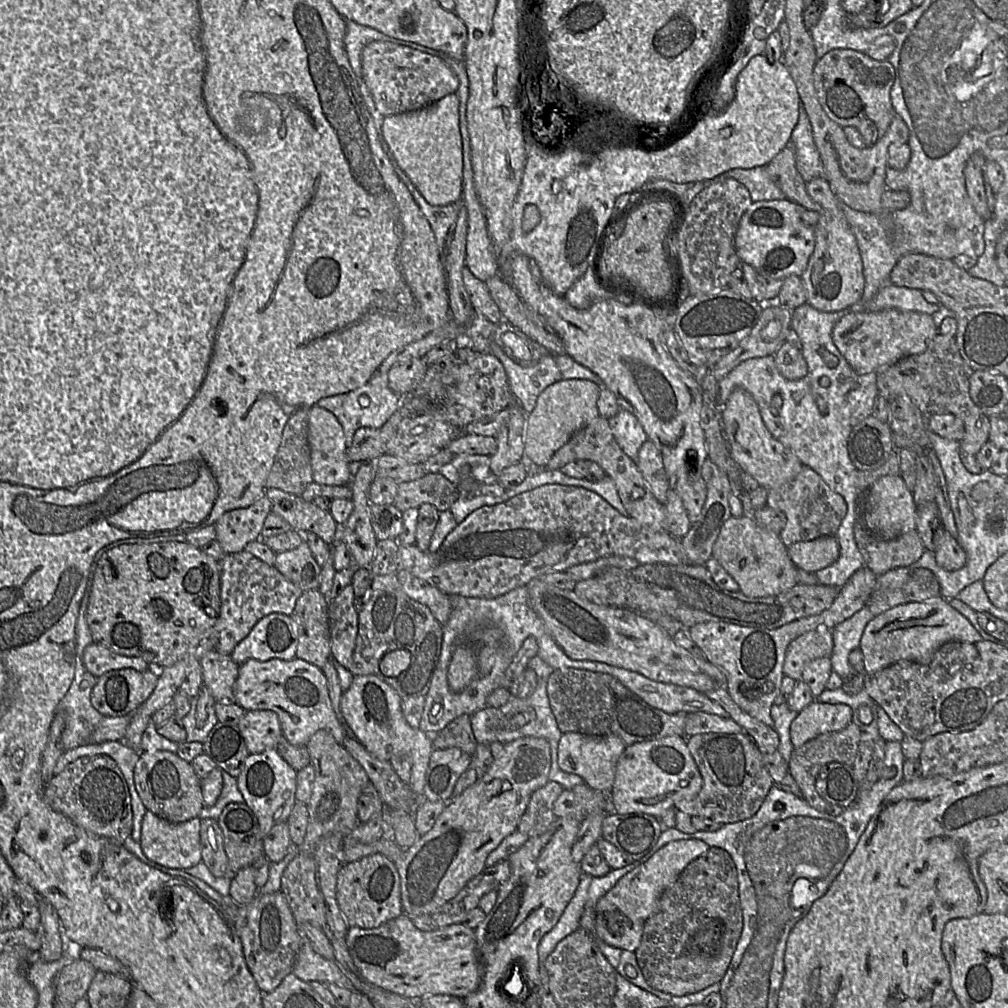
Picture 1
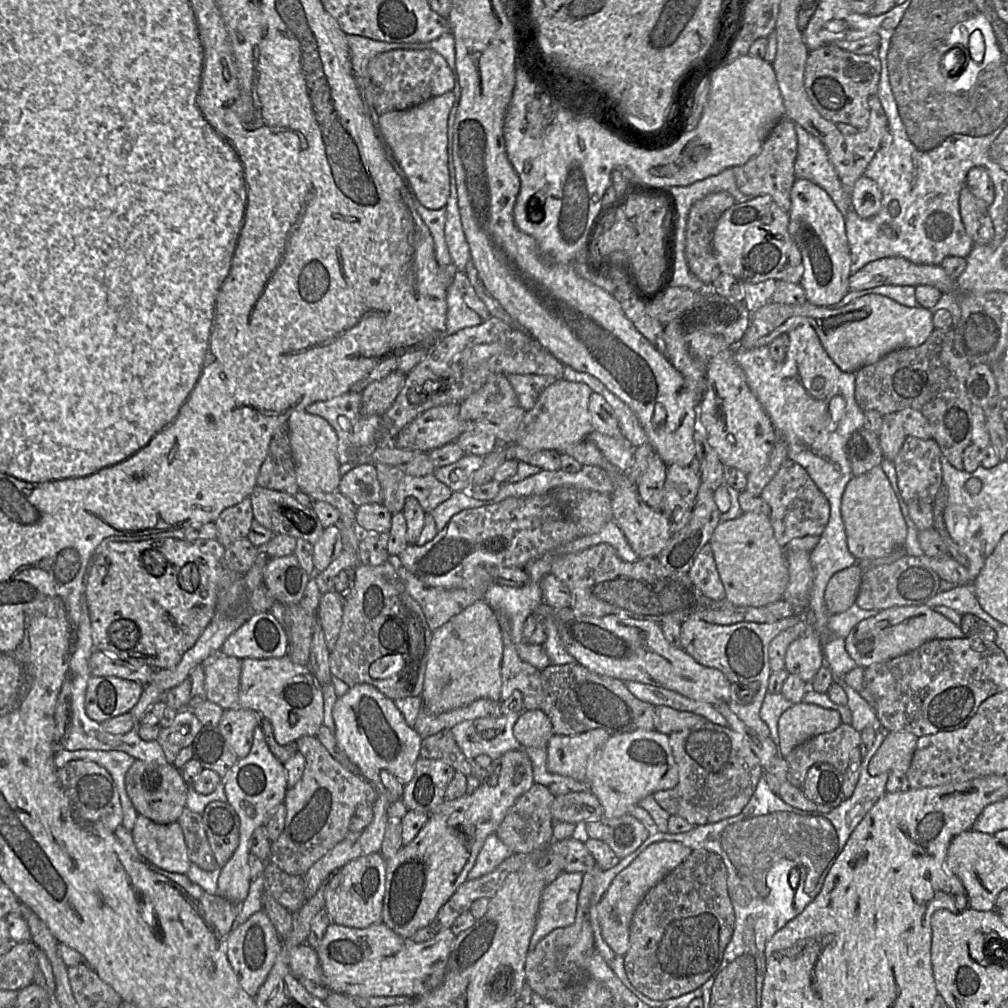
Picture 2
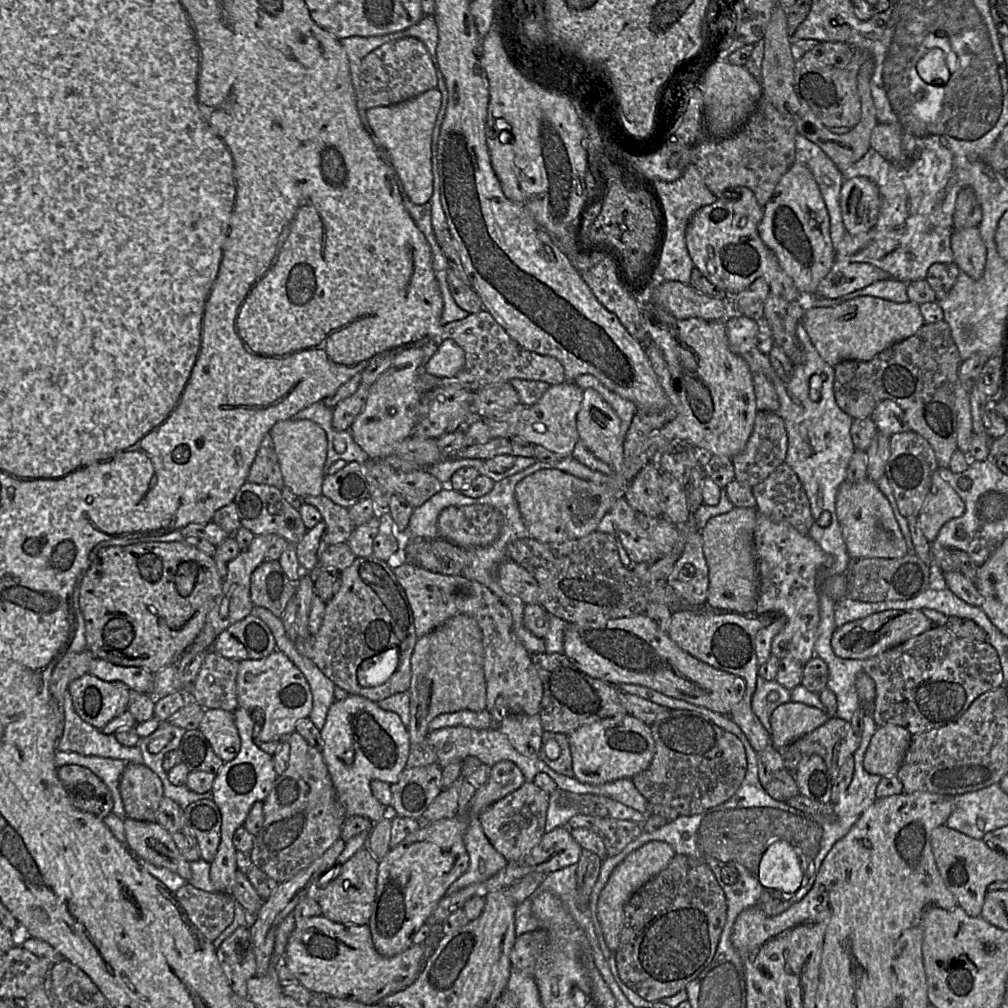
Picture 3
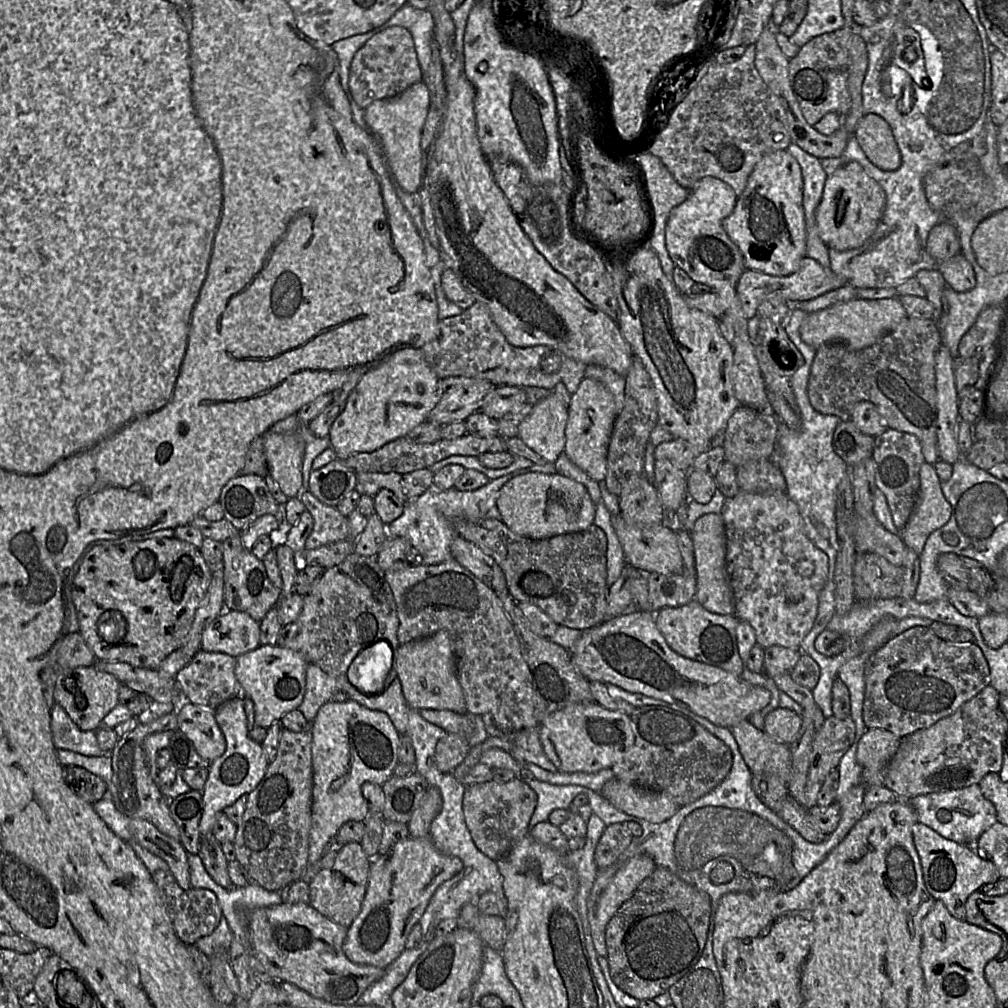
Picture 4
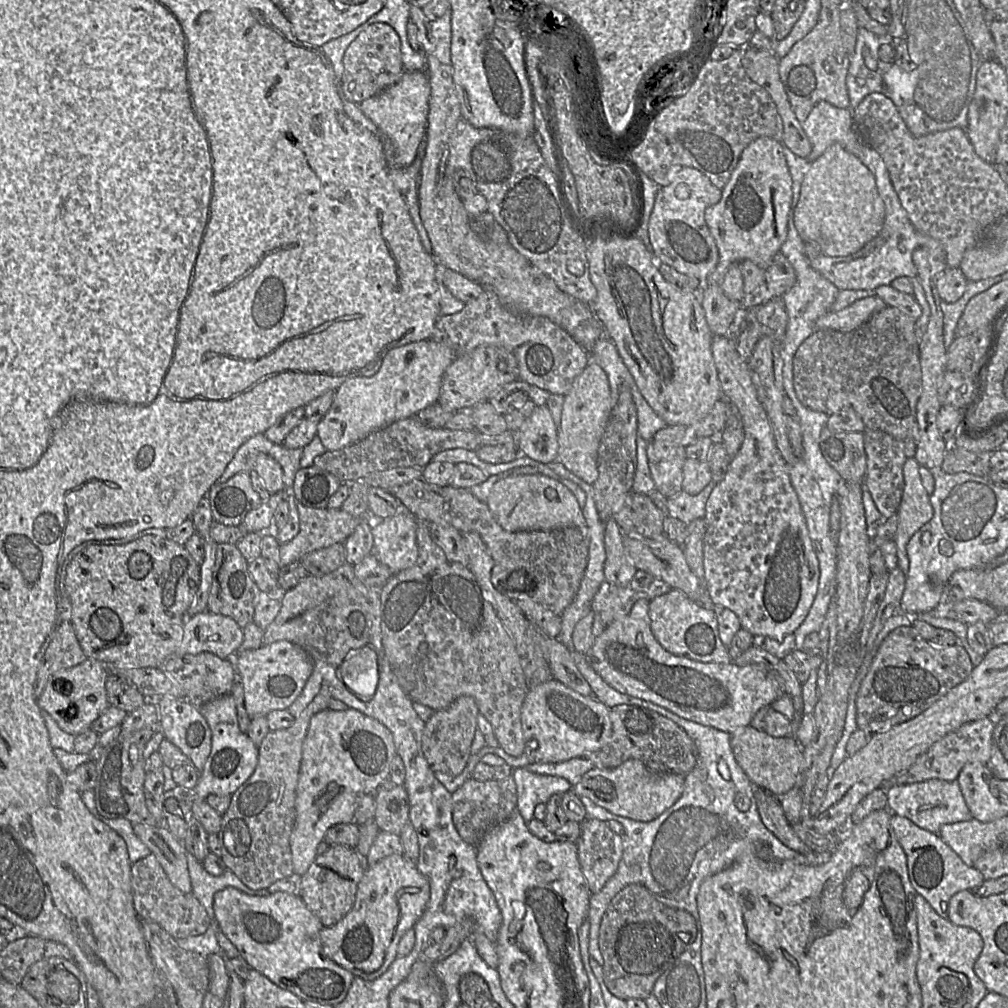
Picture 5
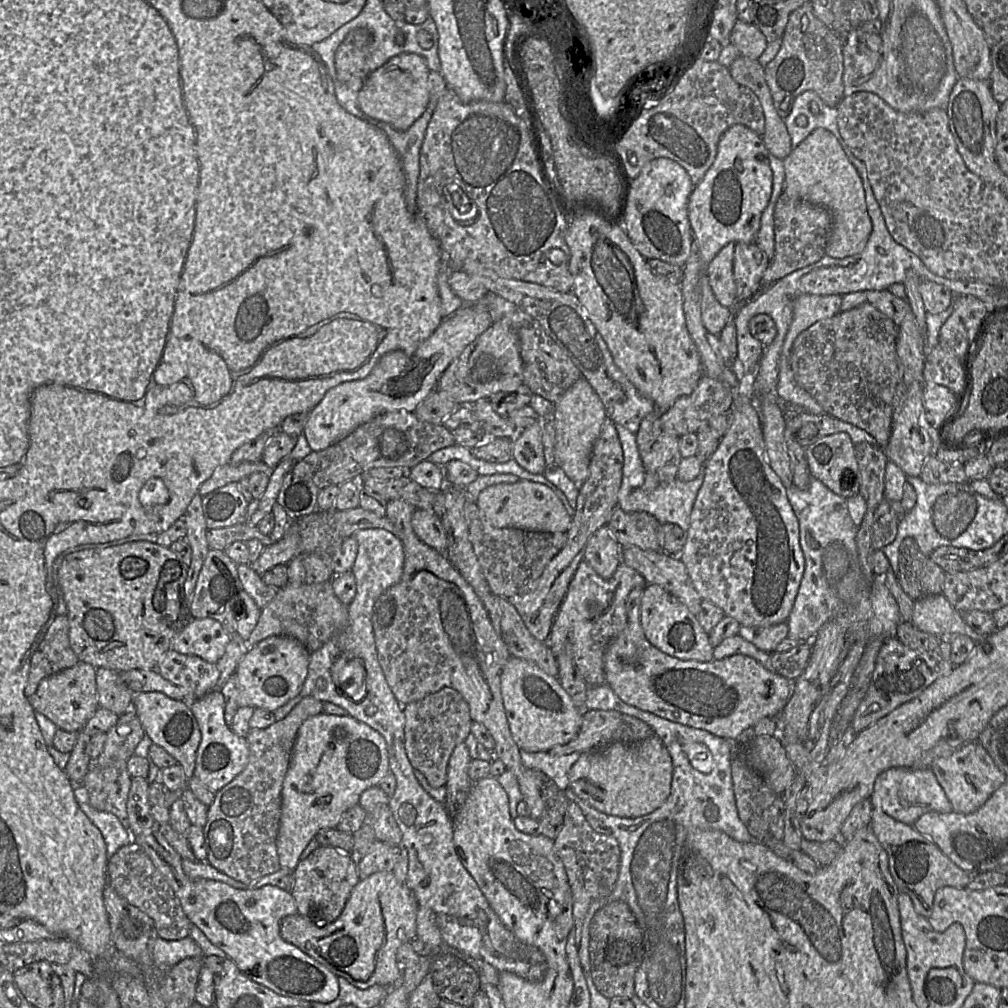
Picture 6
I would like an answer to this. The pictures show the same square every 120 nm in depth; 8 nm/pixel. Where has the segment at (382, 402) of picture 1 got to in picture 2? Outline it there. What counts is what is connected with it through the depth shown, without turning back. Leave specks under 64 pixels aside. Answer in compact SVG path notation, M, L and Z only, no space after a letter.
M347 391L330 400L314 402L305 408L309 414L318 415L329 422L338 436L337 459L340 464L347 462L366 463L371 461L371 455L379 440L381 416L361 414L361 392Z

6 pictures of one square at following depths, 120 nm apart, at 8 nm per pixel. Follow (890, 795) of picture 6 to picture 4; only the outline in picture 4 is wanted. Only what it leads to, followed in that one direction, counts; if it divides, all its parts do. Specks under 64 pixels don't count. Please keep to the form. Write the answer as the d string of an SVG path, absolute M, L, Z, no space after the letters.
M979 785L928 793L907 800L918 815L918 821L941 836L959 844L974 846L979 837L998 822L994 804L985 798Z

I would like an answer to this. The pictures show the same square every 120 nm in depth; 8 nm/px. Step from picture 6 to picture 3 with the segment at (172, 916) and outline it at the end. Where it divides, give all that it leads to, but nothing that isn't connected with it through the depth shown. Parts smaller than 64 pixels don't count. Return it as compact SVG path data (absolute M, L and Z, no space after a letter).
M186 883L174 892L190 921L214 941L233 921L236 899L229 893L207 892Z

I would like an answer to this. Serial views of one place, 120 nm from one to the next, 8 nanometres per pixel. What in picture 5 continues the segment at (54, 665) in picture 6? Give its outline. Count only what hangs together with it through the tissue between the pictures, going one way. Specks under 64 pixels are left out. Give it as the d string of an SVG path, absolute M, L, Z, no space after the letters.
M60 621L37 673L34 685L36 699L42 694L52 673L78 665L86 660L86 658L72 623L70 621Z

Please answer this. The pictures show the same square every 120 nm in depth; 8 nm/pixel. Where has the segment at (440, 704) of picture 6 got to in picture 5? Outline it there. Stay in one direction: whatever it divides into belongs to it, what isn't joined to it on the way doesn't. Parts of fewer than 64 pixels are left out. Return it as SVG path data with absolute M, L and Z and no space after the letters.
M460 696L446 709L434 711L425 721L421 747L425 759L434 772L458 775L463 771L471 755L470 747L477 729L478 714L475 700L470 696Z

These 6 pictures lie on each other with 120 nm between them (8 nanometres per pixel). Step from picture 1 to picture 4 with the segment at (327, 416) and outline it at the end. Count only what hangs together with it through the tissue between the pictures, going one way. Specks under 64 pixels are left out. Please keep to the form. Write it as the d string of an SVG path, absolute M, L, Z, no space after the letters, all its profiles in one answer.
M267 430L263 435L264 449L269 476L278 483L281 491L293 498L303 491L302 464L305 454L305 442L296 434L279 434Z

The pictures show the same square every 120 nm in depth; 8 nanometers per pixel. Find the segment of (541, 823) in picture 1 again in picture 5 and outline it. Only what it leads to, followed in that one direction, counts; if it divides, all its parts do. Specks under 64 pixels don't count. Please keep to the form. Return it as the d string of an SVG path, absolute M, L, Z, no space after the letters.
M468 779L452 793L452 821L461 838L472 846L477 846L483 836L493 827L505 822L515 810L515 804L506 800L499 781L477 781Z

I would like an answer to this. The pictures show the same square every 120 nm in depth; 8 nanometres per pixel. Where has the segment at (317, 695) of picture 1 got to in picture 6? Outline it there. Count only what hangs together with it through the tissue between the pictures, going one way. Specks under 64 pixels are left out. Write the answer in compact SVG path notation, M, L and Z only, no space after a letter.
M270 636L250 647L237 665L237 703L274 711L294 698L307 677L310 653L299 641L286 636Z

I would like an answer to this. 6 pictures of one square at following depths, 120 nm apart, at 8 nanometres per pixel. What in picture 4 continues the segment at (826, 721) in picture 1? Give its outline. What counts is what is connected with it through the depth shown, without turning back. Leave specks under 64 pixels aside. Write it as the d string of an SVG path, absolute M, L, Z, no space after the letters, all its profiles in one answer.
M776 708L764 720L764 732L776 741L790 745L802 726L800 715L787 708Z

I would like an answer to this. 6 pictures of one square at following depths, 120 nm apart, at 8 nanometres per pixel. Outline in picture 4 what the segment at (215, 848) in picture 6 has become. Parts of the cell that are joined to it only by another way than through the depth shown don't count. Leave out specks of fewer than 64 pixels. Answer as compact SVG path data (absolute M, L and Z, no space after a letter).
M282 728L277 754L270 761L258 785L247 794L245 810L237 825L232 842L238 861L247 873L251 884L268 891L280 891L293 881L301 879L308 866L311 805L313 788L312 734L309 730L294 732Z

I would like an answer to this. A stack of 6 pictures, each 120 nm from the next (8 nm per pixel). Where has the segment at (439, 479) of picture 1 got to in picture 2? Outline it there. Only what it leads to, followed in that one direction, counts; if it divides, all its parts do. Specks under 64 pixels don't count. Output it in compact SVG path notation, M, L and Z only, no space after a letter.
M375 463L382 490L382 505L392 514L402 512L407 497L414 497L430 513L448 500L453 491L433 474L412 476L395 466Z

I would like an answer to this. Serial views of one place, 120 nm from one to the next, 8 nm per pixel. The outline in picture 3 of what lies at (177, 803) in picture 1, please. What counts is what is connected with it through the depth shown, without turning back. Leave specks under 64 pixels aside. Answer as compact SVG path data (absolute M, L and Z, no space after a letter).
M127 763L120 777L120 793L128 818L155 822L165 795L162 781L154 771L144 764Z

